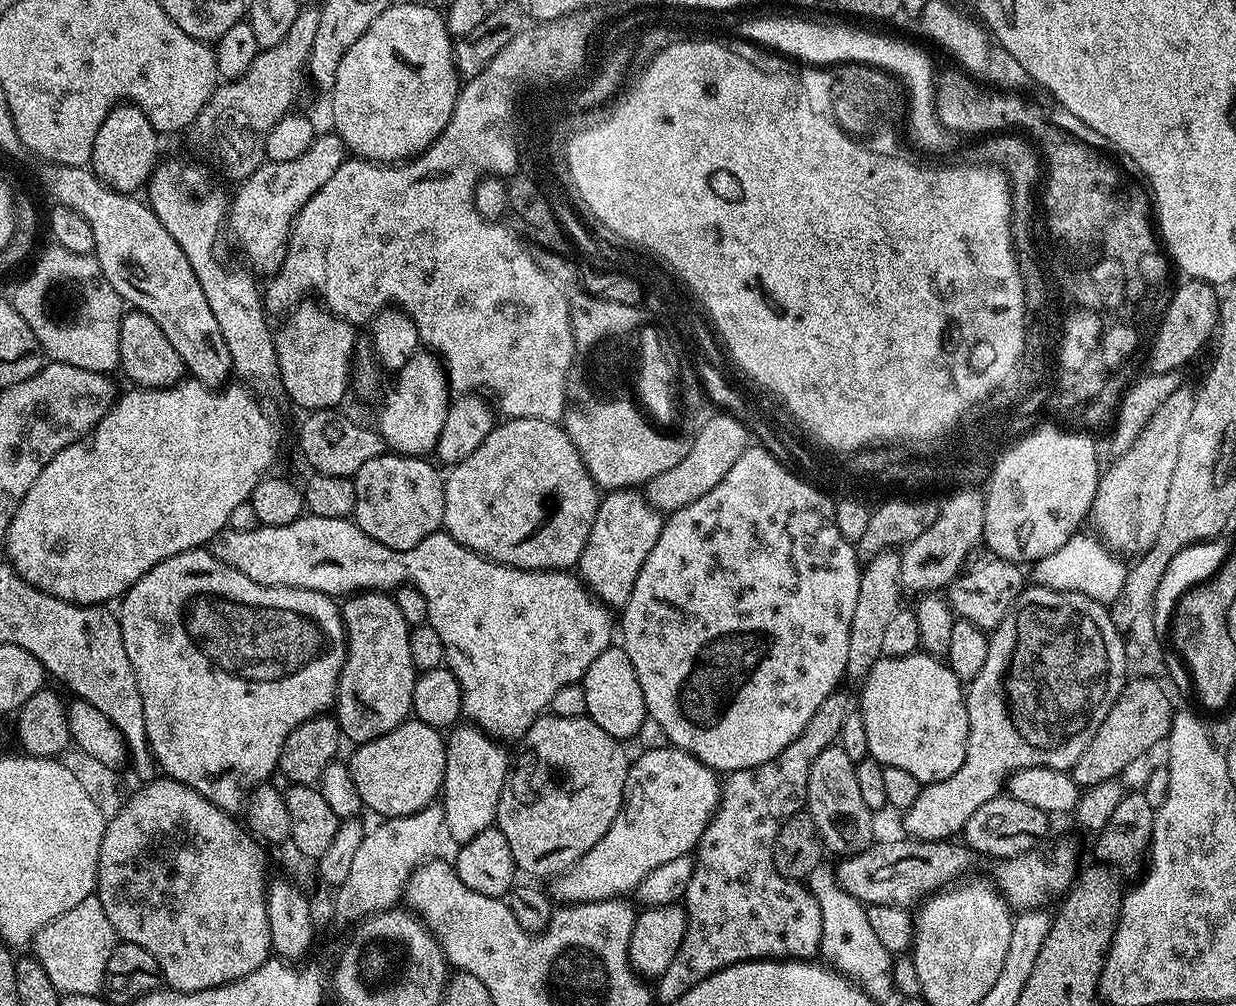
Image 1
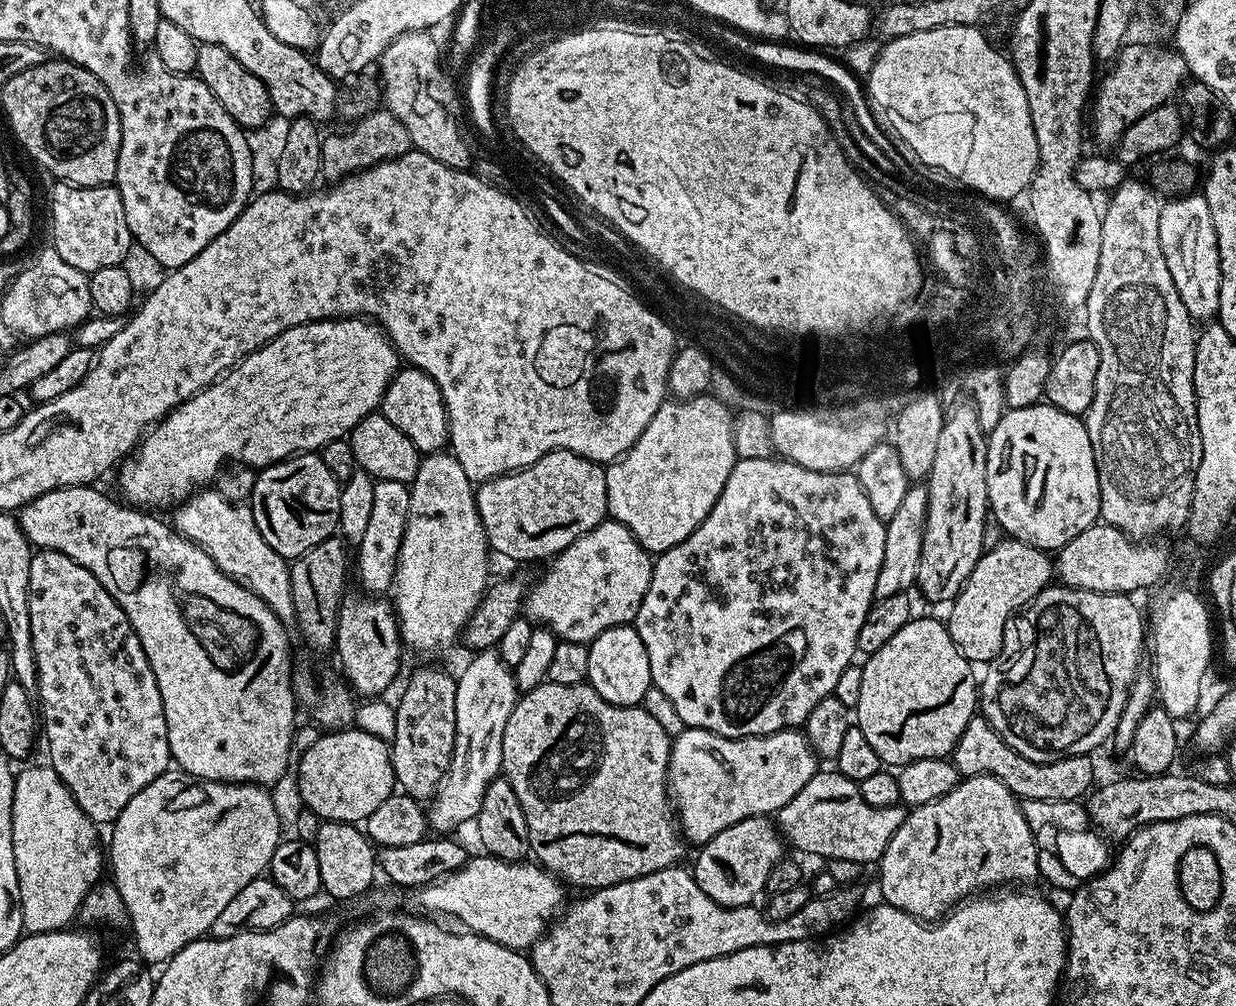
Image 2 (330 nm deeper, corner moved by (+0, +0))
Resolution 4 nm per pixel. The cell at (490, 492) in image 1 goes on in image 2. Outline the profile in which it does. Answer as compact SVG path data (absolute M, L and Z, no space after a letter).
M551 452L542 458L538 458L538 462L534 462L530 466L521 468L518 472L508 472L505 476L496 476L492 480L485 480L476 488L476 505L478 506L478 514L482 518L482 526L486 530L486 538L488 539L488 547L493 553L496 552L500 556L505 556L508 560L544 560L555 558L559 552L566 550L566 546L570 546L570 542L574 542L578 538L582 538L582 534L586 534L590 530L594 530L594 526L598 526L608 516L608 491L606 490L606 474L604 473L605 465L597 464L595 460L587 460L573 452Z

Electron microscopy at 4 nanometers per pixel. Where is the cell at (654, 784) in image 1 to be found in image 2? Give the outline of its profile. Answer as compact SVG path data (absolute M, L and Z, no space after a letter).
M685 727L672 740L668 798L685 841L699 846L746 818L771 817L779 812L817 770L818 757L800 730L735 740L710 730Z

